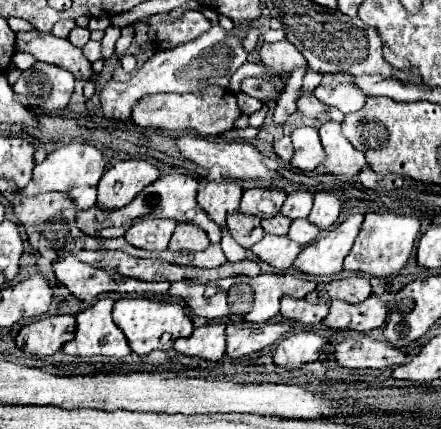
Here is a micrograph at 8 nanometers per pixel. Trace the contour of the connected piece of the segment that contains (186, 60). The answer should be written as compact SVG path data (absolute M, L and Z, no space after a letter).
M221 24L211 26L209 32L201 34L197 40L185 42L173 50L165 52L155 52L145 66L141 66L129 82L105 82L103 88L99 90L103 114L107 118L117 118L117 120L129 120L131 118L131 106L143 98L149 92L195 92L203 90L209 84L219 84L227 88L231 74L245 62L249 62L251 54L243 48L241 38L237 30L225 30Z

